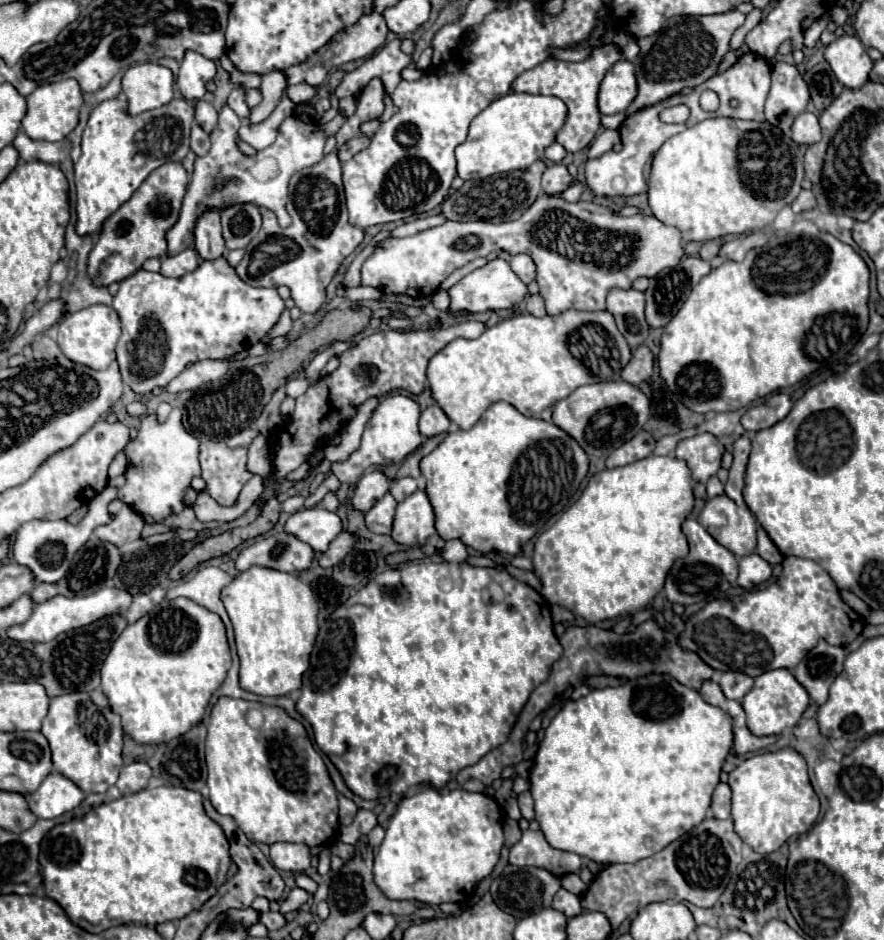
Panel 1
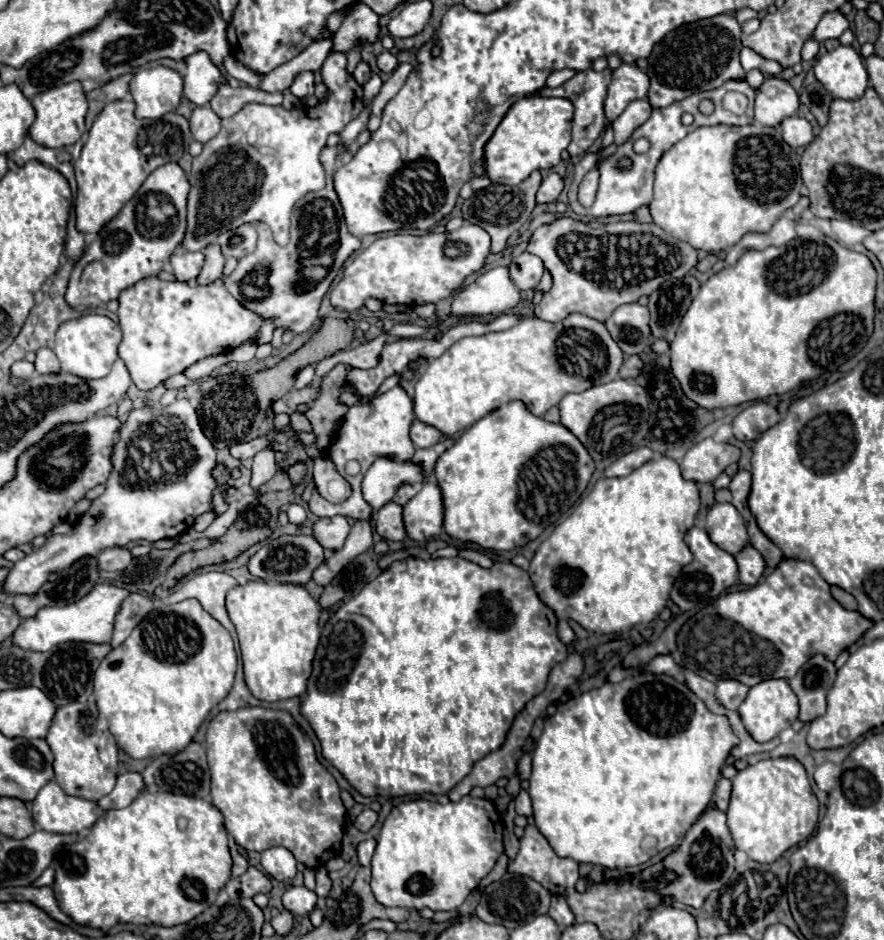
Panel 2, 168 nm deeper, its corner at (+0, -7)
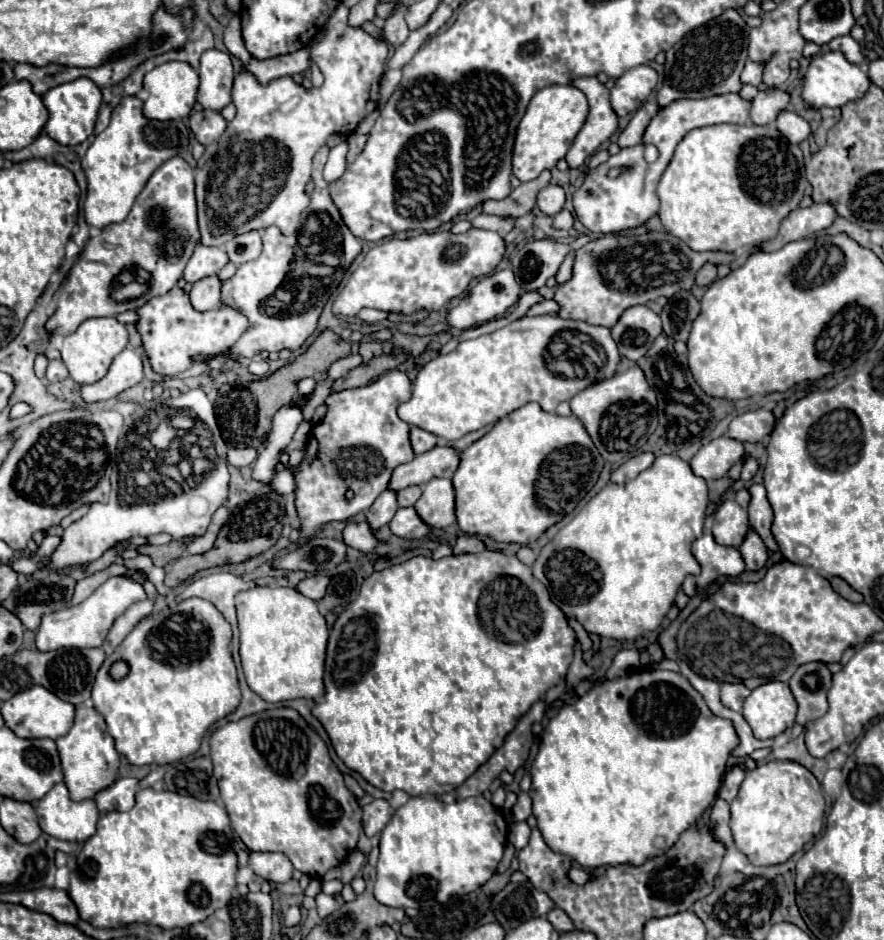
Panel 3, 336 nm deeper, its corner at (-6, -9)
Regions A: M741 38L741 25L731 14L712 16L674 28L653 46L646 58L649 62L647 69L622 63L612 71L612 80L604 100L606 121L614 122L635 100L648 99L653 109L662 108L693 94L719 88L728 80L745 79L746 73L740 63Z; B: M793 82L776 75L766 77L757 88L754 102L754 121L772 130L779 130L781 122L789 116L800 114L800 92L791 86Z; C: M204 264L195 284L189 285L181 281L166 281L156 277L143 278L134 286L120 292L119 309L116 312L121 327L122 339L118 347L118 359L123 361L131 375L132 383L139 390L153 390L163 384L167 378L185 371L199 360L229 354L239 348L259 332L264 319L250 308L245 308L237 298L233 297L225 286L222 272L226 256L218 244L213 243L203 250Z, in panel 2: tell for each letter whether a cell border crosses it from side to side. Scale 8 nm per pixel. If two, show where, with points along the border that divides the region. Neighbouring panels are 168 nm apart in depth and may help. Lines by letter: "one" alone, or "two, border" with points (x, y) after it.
A: two, border (644, 70), (649, 80), (648, 98)
B: one
C: two, border (222, 277), (214, 279), (209, 283), (195, 284)

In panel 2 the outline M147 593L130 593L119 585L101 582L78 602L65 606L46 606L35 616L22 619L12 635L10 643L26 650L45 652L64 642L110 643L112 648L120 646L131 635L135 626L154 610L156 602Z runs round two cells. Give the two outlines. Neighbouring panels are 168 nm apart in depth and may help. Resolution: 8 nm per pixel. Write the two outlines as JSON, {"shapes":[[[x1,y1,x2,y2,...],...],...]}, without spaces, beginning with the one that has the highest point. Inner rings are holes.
{"shapes":[[[101,582,78,602,65,606,46,606,37,611,35,616,22,619,19,627,12,635,10,643,26,650,45,652,64,642,91,642,97,644,110,643,116,624,117,613,121,603,129,596,130,591,119,585]],[[130,593,121,603,120,612,117,613,113,637,110,640,112,648,120,646,131,635,135,626,154,610,156,602,151,600,153,596,147,593]]]}

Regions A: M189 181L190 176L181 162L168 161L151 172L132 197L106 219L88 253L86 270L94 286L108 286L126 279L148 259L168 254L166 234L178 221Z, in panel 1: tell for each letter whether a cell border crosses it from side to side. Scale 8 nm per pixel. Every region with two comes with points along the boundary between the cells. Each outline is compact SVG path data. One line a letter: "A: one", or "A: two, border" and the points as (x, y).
A: one

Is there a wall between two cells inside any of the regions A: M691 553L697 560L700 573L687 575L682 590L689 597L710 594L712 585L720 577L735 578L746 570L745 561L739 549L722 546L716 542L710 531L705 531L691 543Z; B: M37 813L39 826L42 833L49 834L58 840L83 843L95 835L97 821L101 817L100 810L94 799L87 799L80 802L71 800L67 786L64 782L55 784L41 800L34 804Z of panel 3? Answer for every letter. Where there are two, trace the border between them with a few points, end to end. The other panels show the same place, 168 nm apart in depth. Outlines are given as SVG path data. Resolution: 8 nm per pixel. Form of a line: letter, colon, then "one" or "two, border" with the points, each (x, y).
A: one
B: one

